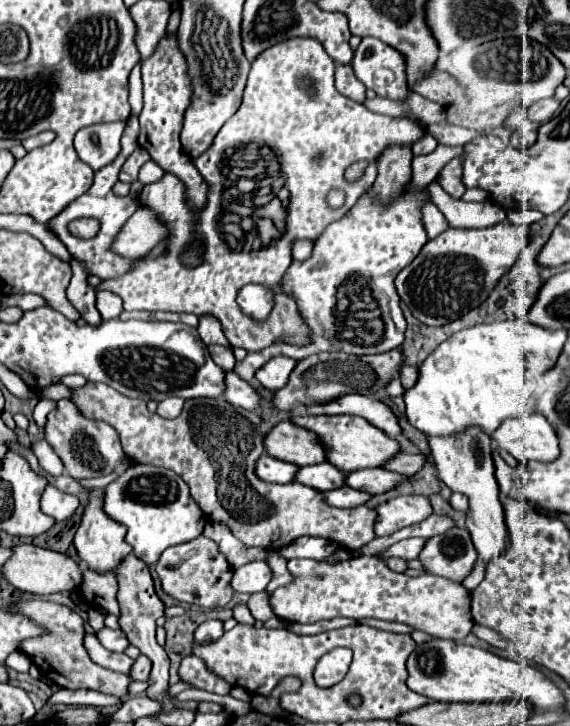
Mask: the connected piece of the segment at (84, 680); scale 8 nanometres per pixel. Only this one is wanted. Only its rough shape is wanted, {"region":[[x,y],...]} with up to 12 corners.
{"region":[[56,603],[12,607],[48,633],[20,643],[64,689],[122,697],[130,679],[88,657],[82,617]]}

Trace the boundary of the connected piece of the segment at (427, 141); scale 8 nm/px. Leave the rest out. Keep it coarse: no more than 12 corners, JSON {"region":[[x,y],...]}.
{"region":[[428,135],[412,145],[414,155],[428,155],[438,145]]}

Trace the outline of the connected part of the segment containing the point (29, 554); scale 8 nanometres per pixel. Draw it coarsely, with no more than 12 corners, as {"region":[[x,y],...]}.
{"region":[[16,545],[4,577],[34,595],[72,593],[82,569],[64,553]]}

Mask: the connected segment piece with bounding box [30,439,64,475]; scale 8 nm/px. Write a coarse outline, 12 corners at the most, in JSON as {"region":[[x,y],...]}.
{"region":[[42,439],[30,445],[50,475],[62,475],[64,465]]}

